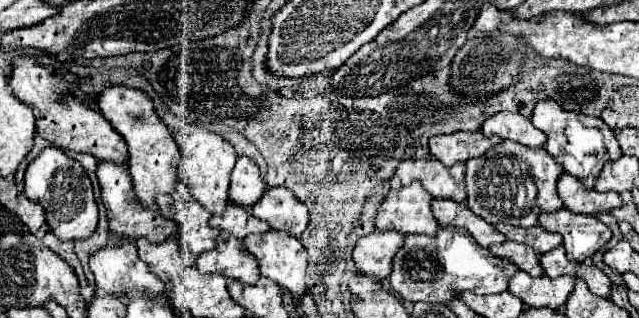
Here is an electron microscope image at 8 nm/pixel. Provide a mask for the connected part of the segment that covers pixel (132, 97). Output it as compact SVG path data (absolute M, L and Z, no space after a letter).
M109 84L97 98L101 114L111 122L111 126L123 136L129 148L129 172L133 180L133 192L143 206L153 206L159 192L171 192L177 178L179 152L165 122L157 116L153 100L139 88L129 88L123 84Z

